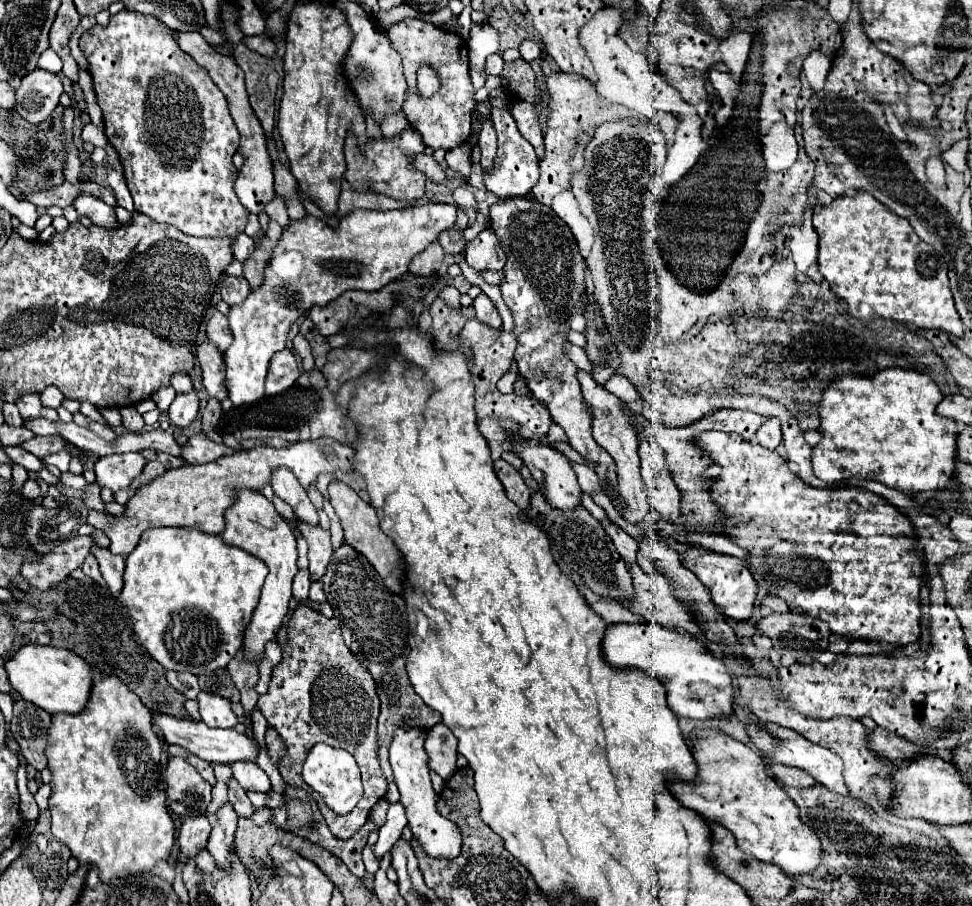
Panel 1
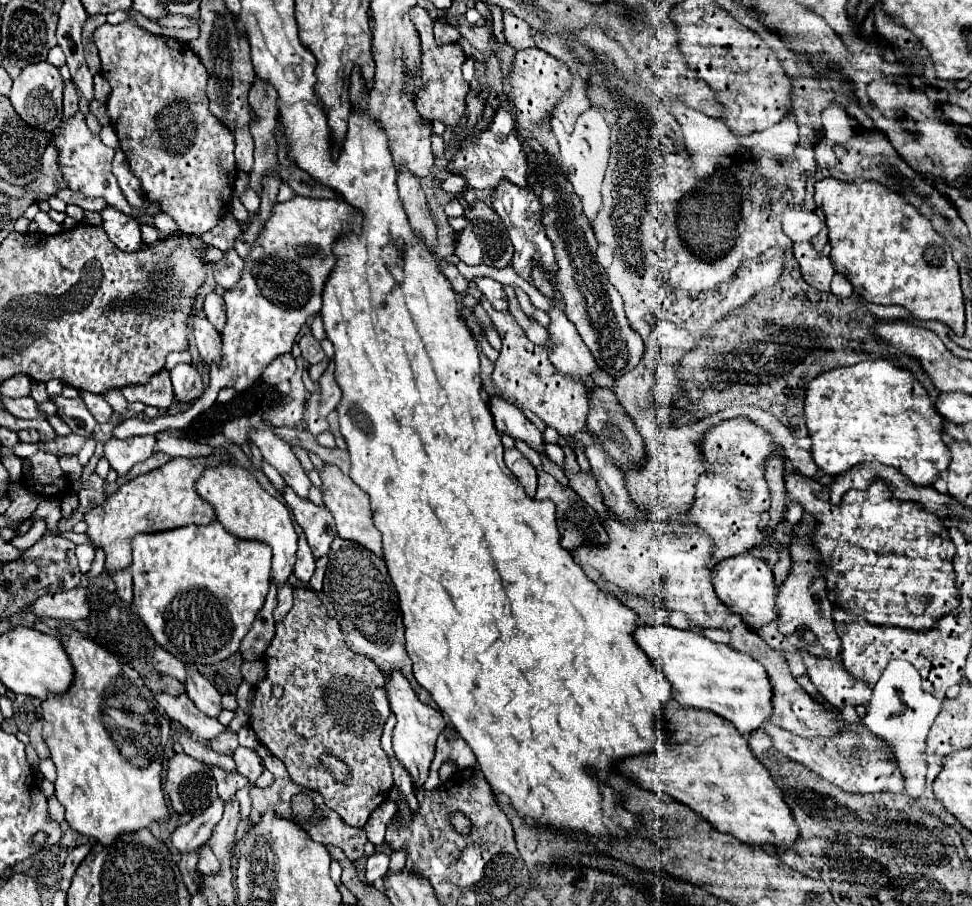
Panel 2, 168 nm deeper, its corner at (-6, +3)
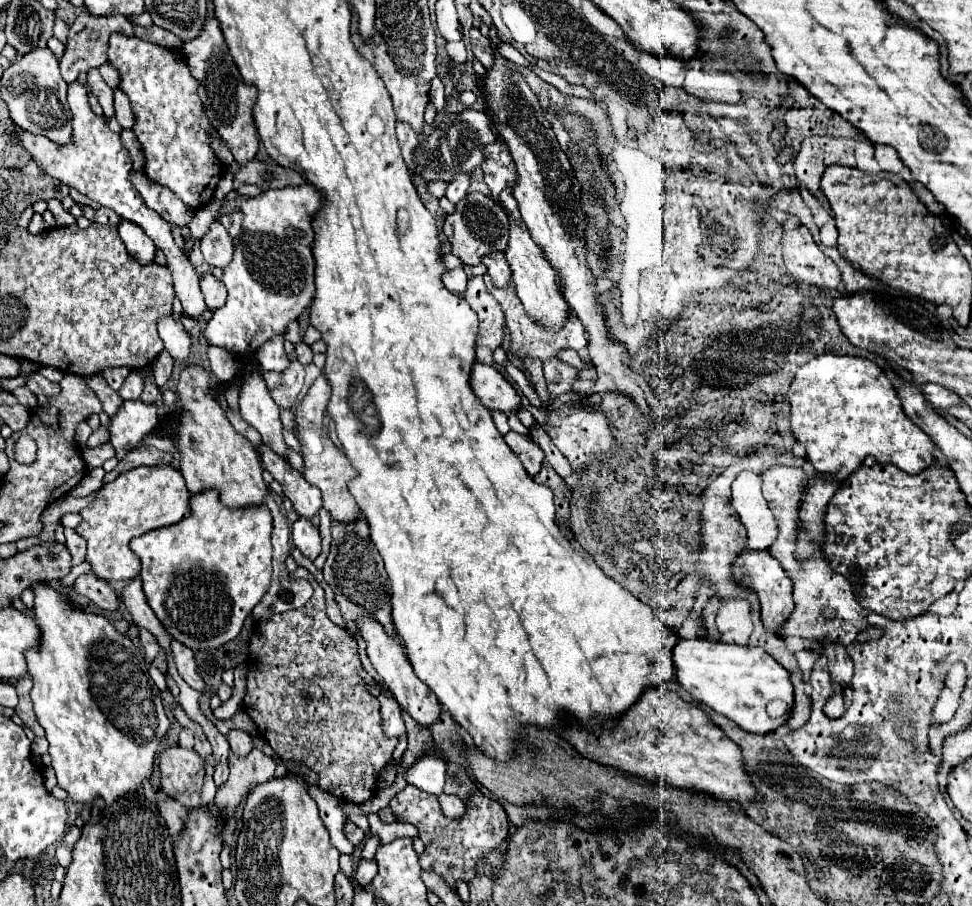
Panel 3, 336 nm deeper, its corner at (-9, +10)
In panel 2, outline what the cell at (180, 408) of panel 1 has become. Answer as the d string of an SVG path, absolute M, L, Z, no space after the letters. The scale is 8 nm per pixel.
M179 363L169 371L169 375L171 375L171 383L173 383L173 389L175 389L175 395L179 401L191 403L191 401L199 399L199 395L203 393L201 375L197 373L197 369L193 365Z

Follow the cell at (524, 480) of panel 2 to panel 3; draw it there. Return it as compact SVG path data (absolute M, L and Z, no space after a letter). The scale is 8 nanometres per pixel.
M508 432L504 436L506 444L518 454L524 470L530 474L530 476L536 476L542 468L542 460L544 460L544 452L528 438L528 436L522 436L522 434L516 434L516 432Z

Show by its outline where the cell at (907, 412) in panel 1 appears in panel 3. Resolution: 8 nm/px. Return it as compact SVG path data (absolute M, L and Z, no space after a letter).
M824 354L802 366L790 386L792 432L806 444L806 458L820 474L848 478L868 456L918 474L934 462L936 444L904 412L888 374L868 358Z

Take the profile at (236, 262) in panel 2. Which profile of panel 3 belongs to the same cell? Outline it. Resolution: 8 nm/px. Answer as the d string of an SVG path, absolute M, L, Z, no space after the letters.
M214 222L214 228L210 228L210 232L200 240L200 248L202 248L204 260L214 268L216 266L226 268L232 262L232 256L234 256L232 238L220 222Z

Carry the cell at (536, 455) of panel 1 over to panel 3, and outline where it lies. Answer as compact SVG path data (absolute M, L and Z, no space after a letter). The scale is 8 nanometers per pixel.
M476 362L470 384L488 410L500 410L504 414L518 414L522 410L520 394L512 388L510 382L504 380L504 376L494 366Z

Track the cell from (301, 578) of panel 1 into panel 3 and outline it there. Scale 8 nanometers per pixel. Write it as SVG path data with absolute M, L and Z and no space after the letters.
M300 518L292 524L292 542L308 560L316 560L316 556L320 556L320 534L308 520Z

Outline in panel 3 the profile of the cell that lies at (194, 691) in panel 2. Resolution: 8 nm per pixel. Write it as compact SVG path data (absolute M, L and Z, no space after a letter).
M172 640L172 654L174 654L174 662L178 666L178 672L188 682L188 686L192 686L194 690L204 692L206 690L206 684L204 684L202 676L198 674L198 666L196 666L194 652L190 648L178 644L176 640Z

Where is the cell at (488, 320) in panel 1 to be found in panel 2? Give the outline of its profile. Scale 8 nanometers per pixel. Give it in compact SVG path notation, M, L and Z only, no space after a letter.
M479 277L479 279L475 279L475 283L477 283L479 291L491 301L493 309L507 311L507 295L505 295L501 283L497 283L497 281L489 279L489 277Z

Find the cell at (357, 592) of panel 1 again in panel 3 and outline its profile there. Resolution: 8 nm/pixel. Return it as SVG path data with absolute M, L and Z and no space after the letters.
M358 520L354 524L338 524L332 522L332 548L328 554L328 560L324 564L324 580L330 584L330 588L336 594L336 602L342 610L344 628L352 636L360 636L358 618L370 616L376 622L384 626L384 630L400 640L394 622L392 622L392 608L390 608L390 578L384 570L384 560L376 552L376 546L370 538L370 528L366 520Z

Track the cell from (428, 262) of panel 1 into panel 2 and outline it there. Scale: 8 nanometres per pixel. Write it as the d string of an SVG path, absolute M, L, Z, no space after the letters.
M401 167L397 187L399 187L401 201L405 205L405 211L407 211L409 223L413 225L413 229L417 229L423 235L427 247L433 251L437 245L435 223L429 213L429 205L427 205L423 189L419 185L419 179L415 175L411 175L411 171L407 171L407 167Z

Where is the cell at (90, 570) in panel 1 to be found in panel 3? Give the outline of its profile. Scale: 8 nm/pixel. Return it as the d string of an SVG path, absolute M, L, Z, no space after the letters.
M66 528L64 534L66 534L66 546L72 554L72 564L82 564L86 560L86 540L76 530L70 528Z

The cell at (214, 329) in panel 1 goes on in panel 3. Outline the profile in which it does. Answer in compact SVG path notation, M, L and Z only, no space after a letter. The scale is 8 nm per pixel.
M206 274L206 276L202 276L200 284L202 284L202 294L206 298L206 306L210 308L210 312L214 312L226 304L226 288L224 288L222 280L216 280L212 274Z

